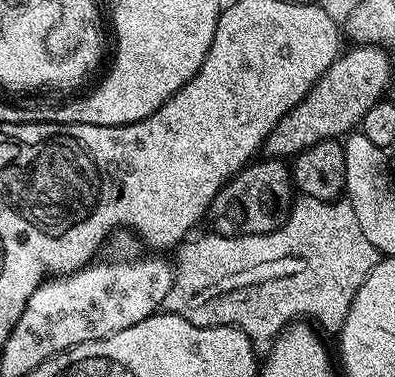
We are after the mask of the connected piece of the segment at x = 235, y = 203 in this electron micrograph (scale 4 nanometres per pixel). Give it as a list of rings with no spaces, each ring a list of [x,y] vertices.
[[[281,160],[254,161],[240,170],[224,188],[217,193],[215,200],[211,200],[207,222],[210,222],[212,233],[223,236],[251,236],[252,234],[266,234],[278,230],[285,223],[289,215],[289,207],[295,201],[295,187],[290,167]]]

